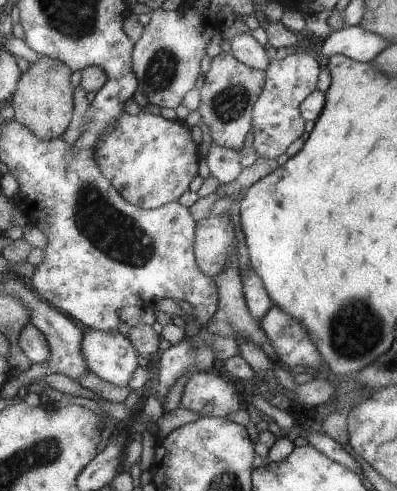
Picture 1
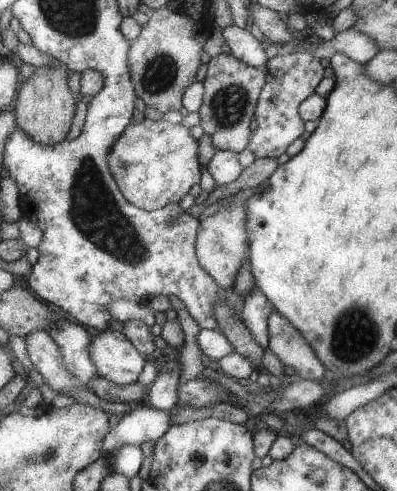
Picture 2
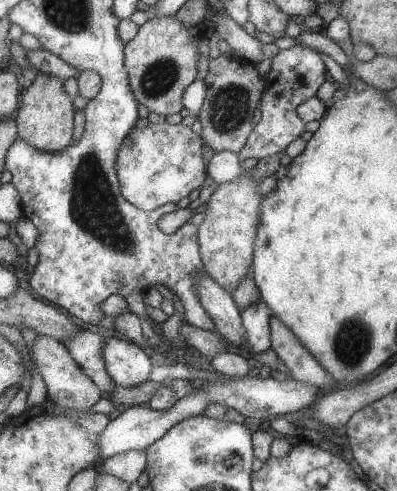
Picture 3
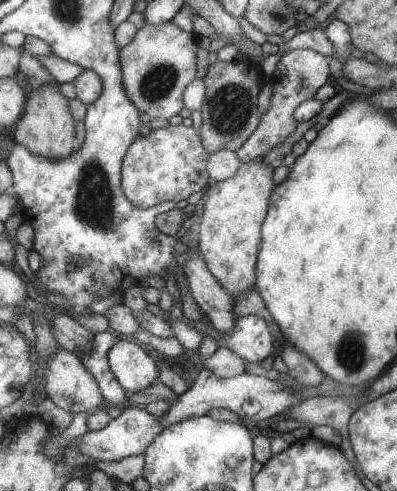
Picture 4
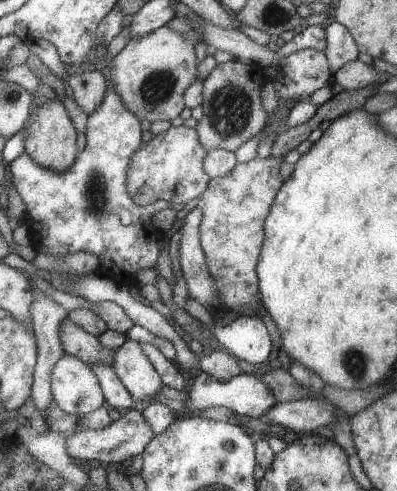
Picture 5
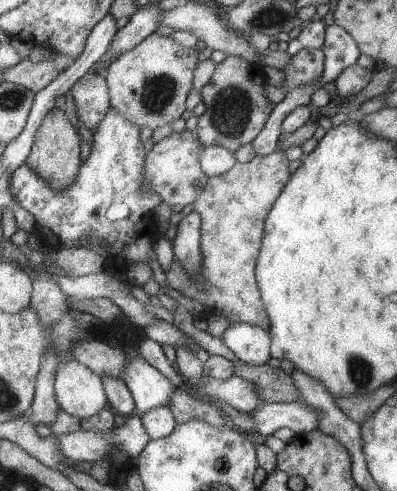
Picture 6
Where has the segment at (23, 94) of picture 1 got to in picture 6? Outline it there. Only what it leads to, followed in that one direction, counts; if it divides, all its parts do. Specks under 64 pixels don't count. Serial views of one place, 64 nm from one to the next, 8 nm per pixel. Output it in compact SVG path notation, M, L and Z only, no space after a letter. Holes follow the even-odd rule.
M57 106L55 110L51 110L47 114L47 118L43 120L39 132L37 132L37 138L35 138L35 144L33 144L33 150L31 150L31 156L29 156L29 164L45 178L49 180L57 190L63 190L67 186L71 186L75 180L77 180L77 174L79 174L79 168L83 168L85 160L81 160L81 136L77 134L73 122L69 120L69 116L63 112L61 106Z

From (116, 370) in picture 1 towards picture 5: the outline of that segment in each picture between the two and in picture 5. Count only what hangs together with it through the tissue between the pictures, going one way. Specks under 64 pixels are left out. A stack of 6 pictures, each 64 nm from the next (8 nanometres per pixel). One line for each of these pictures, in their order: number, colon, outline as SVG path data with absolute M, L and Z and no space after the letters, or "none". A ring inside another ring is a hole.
2: M107 330L93 338L91 356L97 362L99 376L109 378L121 386L137 384L145 364L151 362L139 348L125 336L125 332Z
3: M117 334L105 340L103 352L107 372L117 382L117 386L133 388L147 382L153 362L139 344Z
4: M121 338L109 350L109 360L113 374L127 392L139 394L159 382L159 366L133 338Z
5: M127 340L121 348L115 348L115 370L123 384L129 388L129 392L133 394L139 412L147 408L141 402L155 398L155 394L161 388L165 388L163 376L143 350L141 342Z

